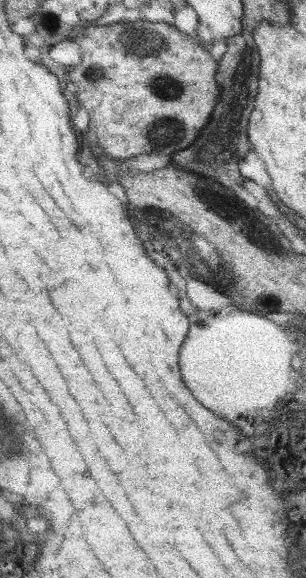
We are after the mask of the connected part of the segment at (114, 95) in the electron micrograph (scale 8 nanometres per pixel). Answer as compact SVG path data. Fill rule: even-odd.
M140 18L134 22L109 25L87 24L82 36L74 42L80 47L82 62L67 74L72 82L76 82L78 104L88 112L88 116L92 112L92 122L88 122L88 126L108 156L120 158L122 163L143 152L176 154L190 146L208 123L221 93L215 81L217 62L195 36L189 37L173 26Z

